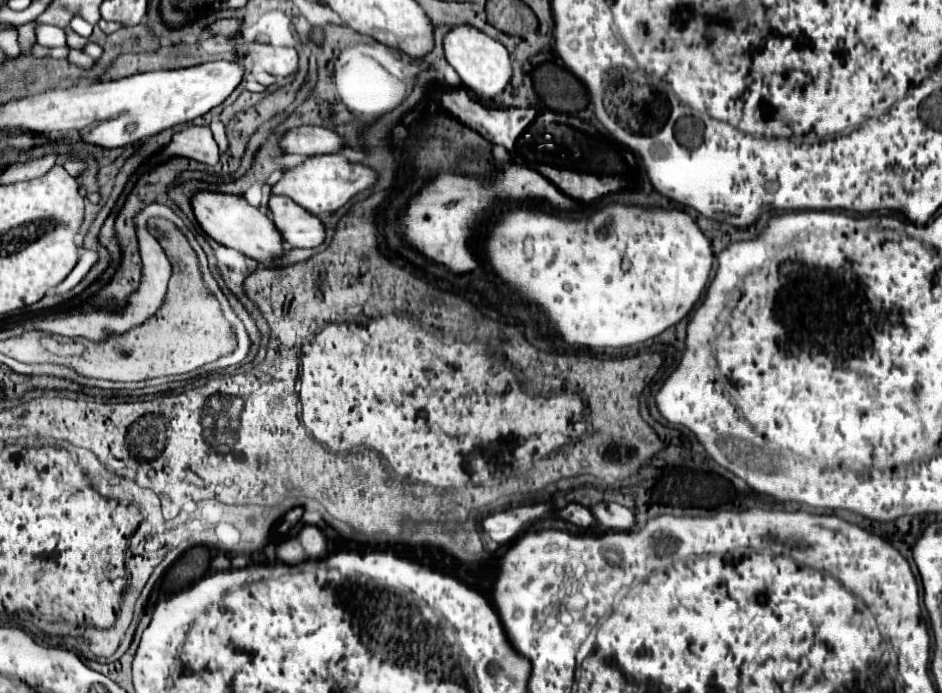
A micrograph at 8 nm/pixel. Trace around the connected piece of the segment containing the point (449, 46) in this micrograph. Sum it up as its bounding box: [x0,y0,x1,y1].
[444,25,514,99]

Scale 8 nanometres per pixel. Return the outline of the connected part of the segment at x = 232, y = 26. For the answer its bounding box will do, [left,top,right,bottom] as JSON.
[210,19,238,35]

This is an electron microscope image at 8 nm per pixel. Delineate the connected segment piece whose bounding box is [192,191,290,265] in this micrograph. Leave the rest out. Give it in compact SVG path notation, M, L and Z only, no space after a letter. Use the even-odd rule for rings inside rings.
M196 193L192 197L194 215L204 229L208 237L214 241L236 249L250 259L256 259L258 263L272 265L278 257L284 257L290 249L284 245L284 239L280 237L280 231L276 229L270 215L260 211L258 207L252 207L244 197L238 195L224 195L224 193Z

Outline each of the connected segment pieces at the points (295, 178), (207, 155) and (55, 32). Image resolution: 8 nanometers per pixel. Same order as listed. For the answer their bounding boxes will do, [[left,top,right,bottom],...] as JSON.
[[272,155,378,215],[160,127,220,165],[36,25,66,47]]

